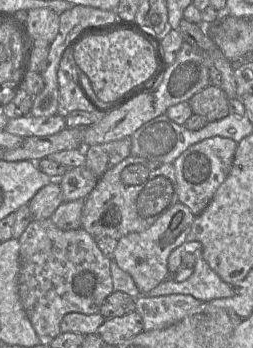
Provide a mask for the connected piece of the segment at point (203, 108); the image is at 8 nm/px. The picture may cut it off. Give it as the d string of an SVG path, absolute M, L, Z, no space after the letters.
M209 84L200 92L196 93L190 100L193 114L207 118L208 122L217 121L229 114L229 98L225 92Z

